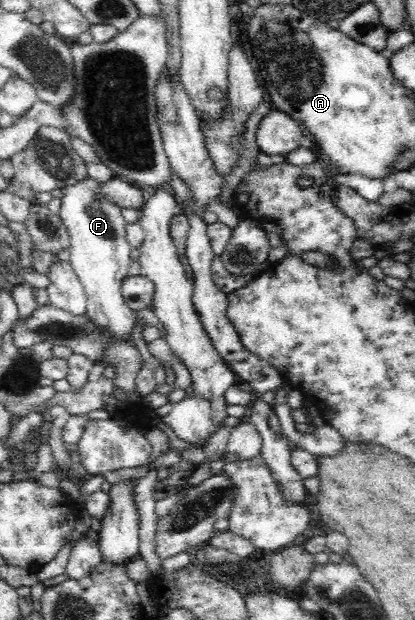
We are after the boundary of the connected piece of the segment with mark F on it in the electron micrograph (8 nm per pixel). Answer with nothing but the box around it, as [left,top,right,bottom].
[58,175,144,402]

